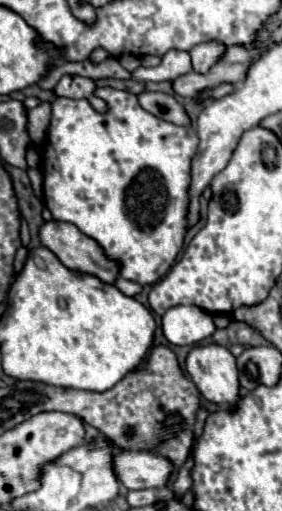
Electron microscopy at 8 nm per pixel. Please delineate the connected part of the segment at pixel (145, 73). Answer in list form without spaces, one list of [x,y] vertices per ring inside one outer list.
[[[168,52],[166,56],[162,56],[162,64],[156,68],[136,68],[132,72],[134,80],[142,80],[142,82],[172,82],[182,74],[188,74],[192,70],[190,64],[190,54],[188,52]]]

